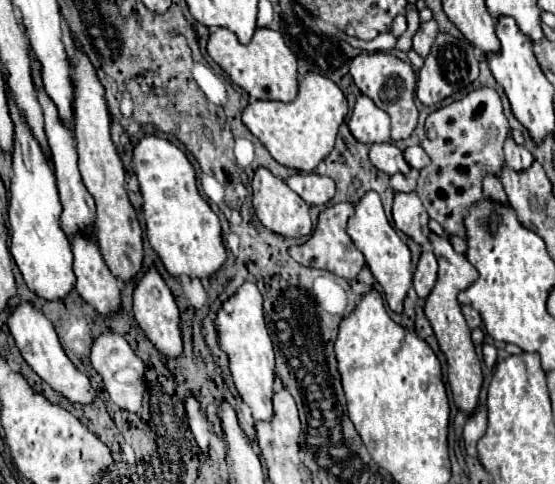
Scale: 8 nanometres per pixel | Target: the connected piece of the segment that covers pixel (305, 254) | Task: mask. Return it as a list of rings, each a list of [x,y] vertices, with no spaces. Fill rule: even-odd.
[[[341,202],[341,204],[335,204],[331,208],[325,208],[321,214],[319,214],[319,220],[317,220],[317,228],[315,232],[311,234],[311,238],[301,244],[301,246],[293,246],[289,248],[289,254],[291,258],[295,258],[299,264],[303,266],[309,266],[309,268],[323,268],[323,270],[329,270],[333,272],[335,276],[341,276],[341,278],[355,278],[361,268],[365,266],[365,258],[363,254],[353,246],[351,238],[347,236],[345,228],[347,228],[347,220],[353,216],[355,212],[355,204],[351,202]]]

